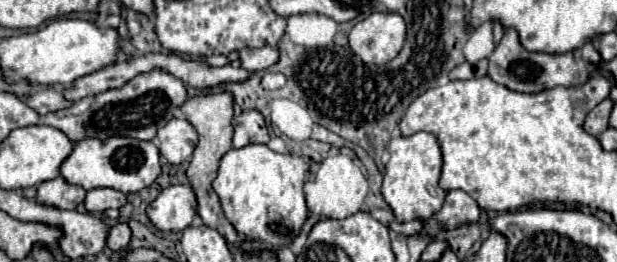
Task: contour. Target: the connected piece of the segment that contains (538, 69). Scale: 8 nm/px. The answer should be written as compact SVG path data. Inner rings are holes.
M506 29L502 41L496 45L494 53L490 55L490 69L488 75L500 83L506 85L512 91L520 91L520 93L538 93L544 89L552 89L552 87L576 87L588 81L590 73L598 67L600 63L600 55L594 49L594 43L586 43L582 49L576 51L568 51L562 55L546 55L546 53L530 53L526 51L520 41L518 41L518 33L514 29Z

